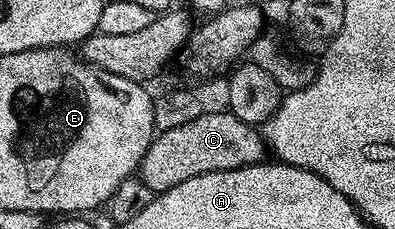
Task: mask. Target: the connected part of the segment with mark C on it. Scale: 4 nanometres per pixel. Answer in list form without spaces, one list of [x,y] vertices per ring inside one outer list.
[[[208,110],[197,117],[197,121],[188,121],[185,125],[177,125],[177,129],[156,134],[137,172],[152,193],[173,189],[181,185],[181,181],[189,181],[189,177],[201,177],[201,173],[241,169],[264,162],[265,140],[260,128],[241,121],[230,110],[222,110]]]

